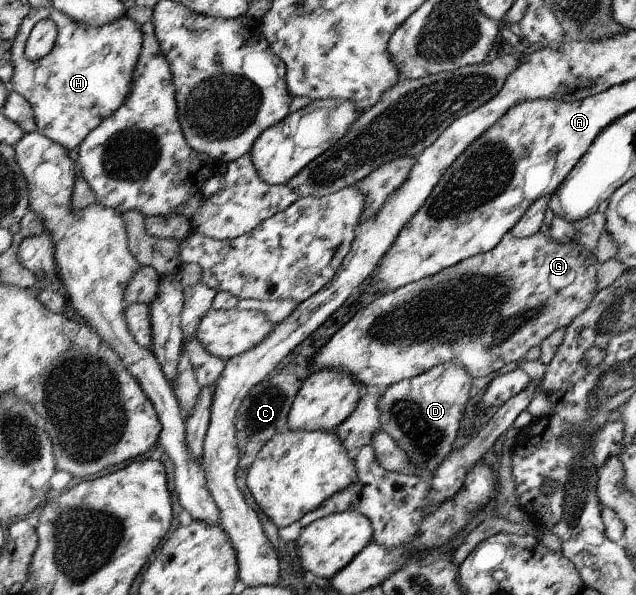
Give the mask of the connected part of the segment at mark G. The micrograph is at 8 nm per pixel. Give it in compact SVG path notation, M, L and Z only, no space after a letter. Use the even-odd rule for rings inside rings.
M507 232L502 240L489 252L480 253L477 256L471 256L466 260L460 261L457 265L450 268L442 269L441 272L434 274L431 277L407 284L402 288L396 289L392 292L385 292L383 295L375 298L371 303L365 305L355 312L351 319L340 327L327 343L318 349L316 356L312 357L311 373L317 372L318 369L323 370L337 370L344 374L349 374L352 378L357 380L365 388L370 388L374 385L383 385L383 387L391 387L397 384L398 381L406 380L428 369L434 368L436 365L445 363L446 361L455 360L461 364L472 377L485 378L489 373L499 371L499 368L513 363L519 362L525 353L531 347L541 343L543 339L549 337L553 331L560 327L567 326L575 321L576 317L587 307L594 299L595 288L597 287L596 275L601 264L598 263L596 255L591 256L586 250L582 249L583 246L571 244L570 246L561 245L556 242L548 233L537 233L528 238L518 238L514 233Z

